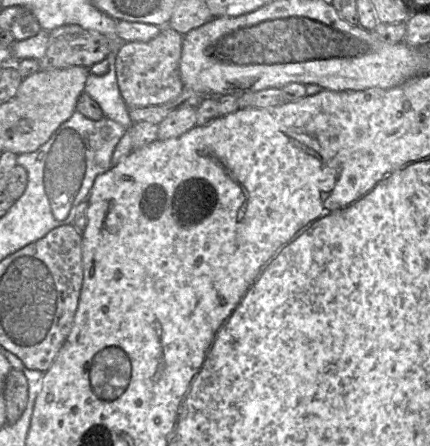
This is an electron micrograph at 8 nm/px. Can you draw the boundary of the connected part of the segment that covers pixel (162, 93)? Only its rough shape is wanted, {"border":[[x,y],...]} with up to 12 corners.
{"border":[[167,25],[122,43],[115,67],[128,108],[180,95],[183,35]]}

